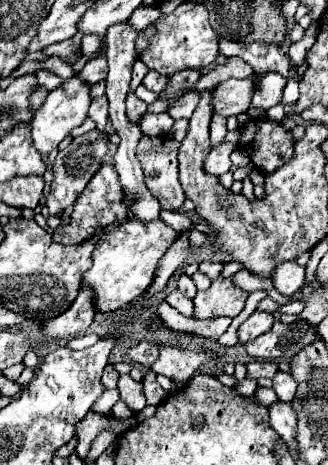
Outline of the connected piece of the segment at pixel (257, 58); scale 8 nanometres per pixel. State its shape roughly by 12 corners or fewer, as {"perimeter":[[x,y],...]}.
{"perimeter":[[220,39],[220,53],[242,57],[256,75],[274,71],[300,81],[278,45]]}

